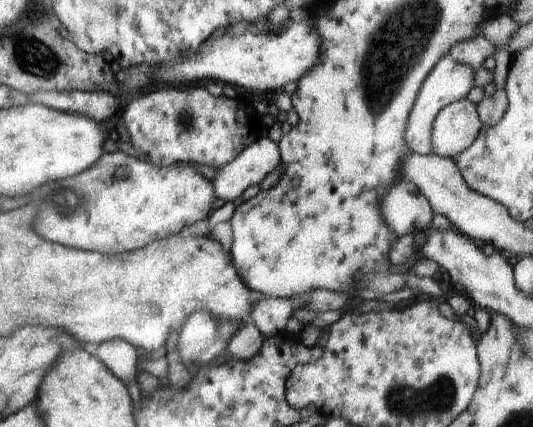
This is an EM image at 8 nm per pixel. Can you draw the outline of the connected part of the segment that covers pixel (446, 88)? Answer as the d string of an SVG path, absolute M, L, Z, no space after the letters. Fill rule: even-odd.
M449 53L442 56L426 77L426 81L420 86L418 99L410 111L406 131L404 131L404 139L410 150L422 155L434 154L434 145L432 145L434 118L450 103L466 99L472 87L474 87L474 69L470 65L462 65L462 63L454 61Z

